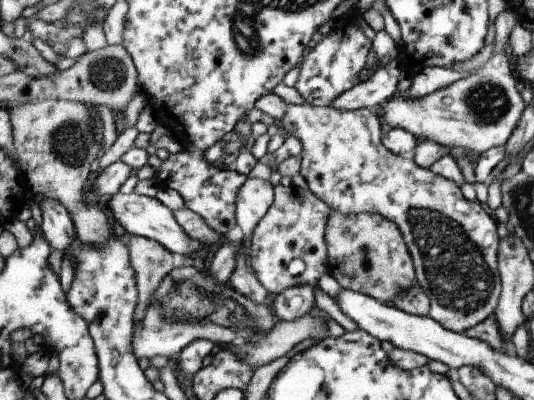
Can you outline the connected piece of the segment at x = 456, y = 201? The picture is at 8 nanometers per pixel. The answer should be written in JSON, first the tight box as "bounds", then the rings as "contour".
{"bounds":[279,104,503,334],"contour":[[[288,104],[286,116],[279,122],[288,135],[294,134],[303,142],[301,176],[320,200],[340,214],[382,214],[396,222],[415,259],[417,280],[431,299],[431,313],[448,330],[465,334],[495,314],[503,294],[503,279],[499,271],[501,236],[494,214],[484,210],[484,205],[464,196],[460,185],[434,170],[418,166],[412,155],[394,154],[384,146],[383,124],[375,109],[347,111],[334,107]]]}

